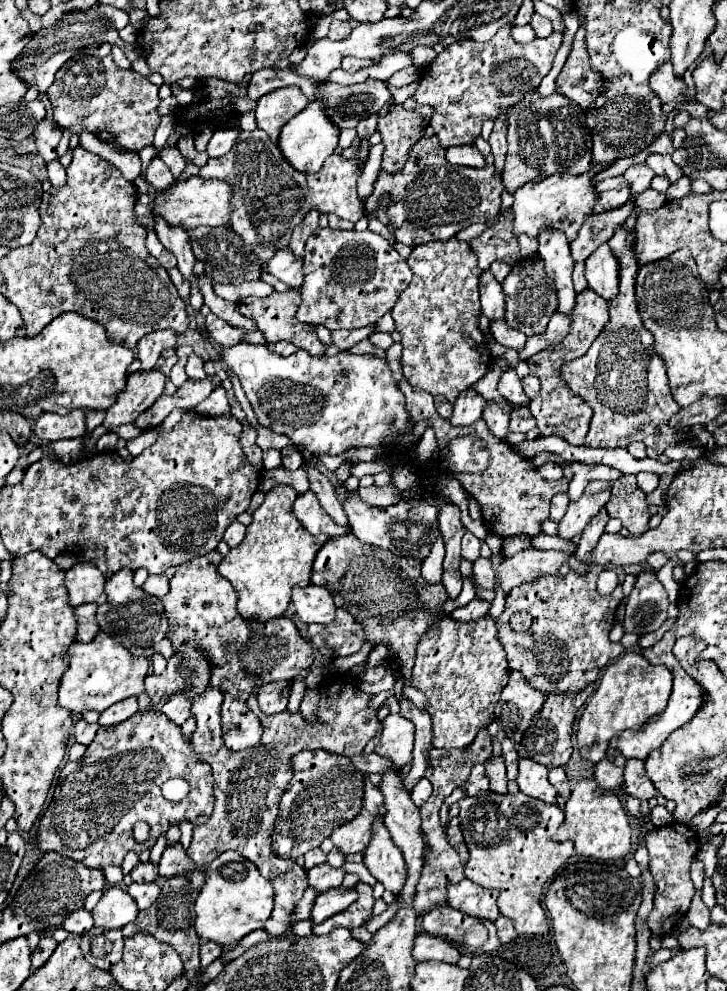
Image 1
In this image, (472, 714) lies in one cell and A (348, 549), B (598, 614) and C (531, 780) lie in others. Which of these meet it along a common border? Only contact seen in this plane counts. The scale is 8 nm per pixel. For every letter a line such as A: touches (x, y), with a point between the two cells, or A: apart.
A: touches (418, 643)
B: touches (502, 646)
C: apart

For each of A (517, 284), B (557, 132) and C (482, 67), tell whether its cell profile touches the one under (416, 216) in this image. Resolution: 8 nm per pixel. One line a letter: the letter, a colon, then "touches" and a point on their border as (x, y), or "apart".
A: apart
B: touches (502, 181)
C: touches (436, 137)

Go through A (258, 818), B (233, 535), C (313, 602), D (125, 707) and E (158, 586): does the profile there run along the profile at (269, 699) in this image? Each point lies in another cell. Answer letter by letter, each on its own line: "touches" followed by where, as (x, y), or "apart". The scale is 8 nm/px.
A: touches (263, 710)
B: apart
C: apart
D: apart
E: apart

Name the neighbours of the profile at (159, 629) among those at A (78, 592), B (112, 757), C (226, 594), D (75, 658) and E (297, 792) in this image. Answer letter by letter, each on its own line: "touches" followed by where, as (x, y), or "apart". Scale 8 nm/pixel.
A: touches (104, 592)
B: apart
C: touches (165, 613)
D: touches (114, 639)
E: apart

